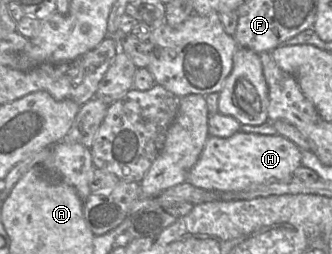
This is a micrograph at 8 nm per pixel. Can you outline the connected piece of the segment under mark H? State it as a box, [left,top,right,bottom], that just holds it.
[186,131,302,192]

